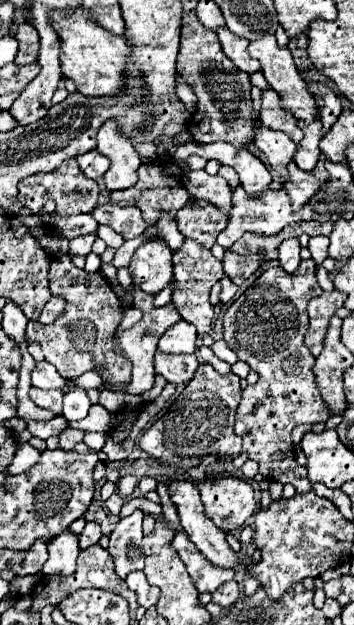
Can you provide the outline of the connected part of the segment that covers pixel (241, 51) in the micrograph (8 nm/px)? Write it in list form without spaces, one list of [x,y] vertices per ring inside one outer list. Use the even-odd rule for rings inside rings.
[[[220,27],[216,33],[218,33],[218,39],[222,43],[222,49],[224,49],[226,57],[230,57],[240,71],[244,71],[248,75],[260,71],[260,61],[256,61],[248,55],[248,41],[246,39],[236,37],[226,27]]]

